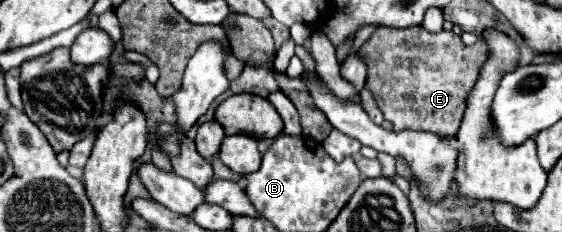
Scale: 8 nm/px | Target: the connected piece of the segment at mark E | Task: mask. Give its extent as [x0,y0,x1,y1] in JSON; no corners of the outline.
[360,26,488,138]

